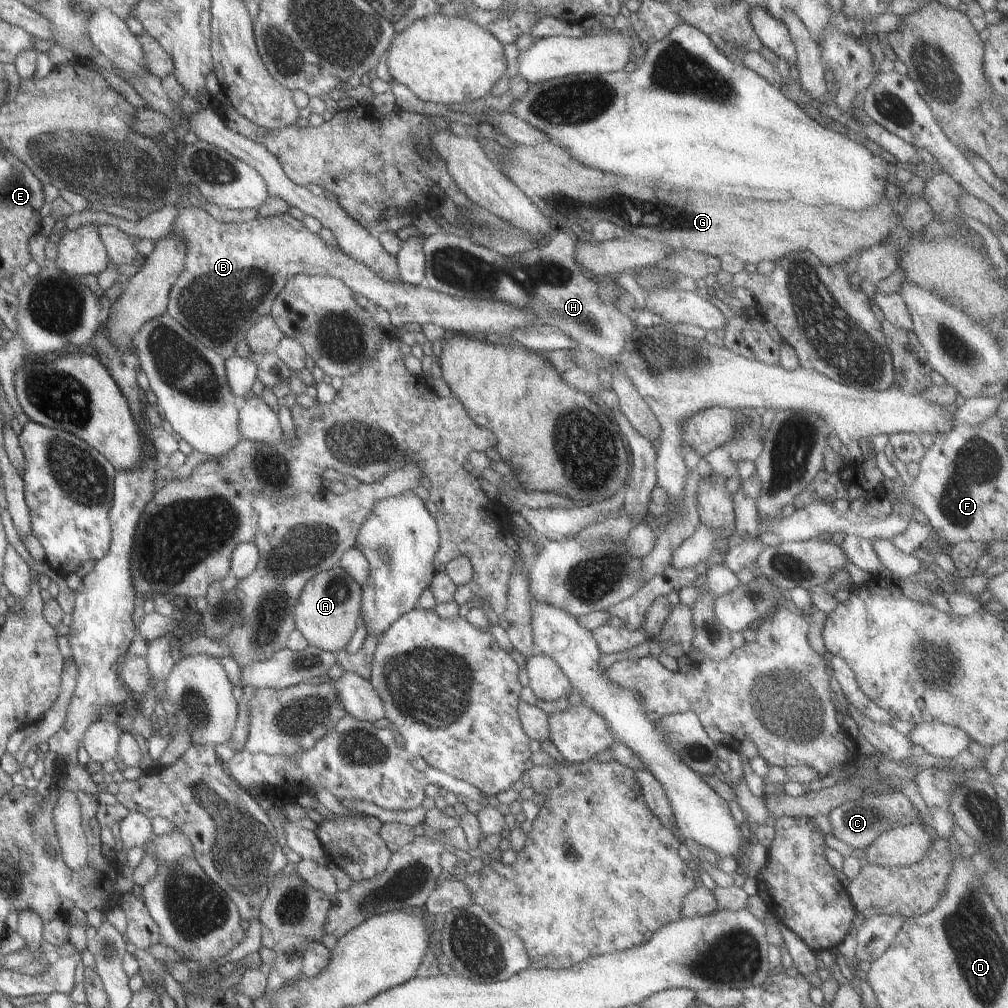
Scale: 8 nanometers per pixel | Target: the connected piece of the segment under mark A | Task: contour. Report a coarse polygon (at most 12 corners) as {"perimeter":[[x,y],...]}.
{"perimeter":[[339,566],[305,582],[294,629],[325,652],[360,623],[360,585]]}

